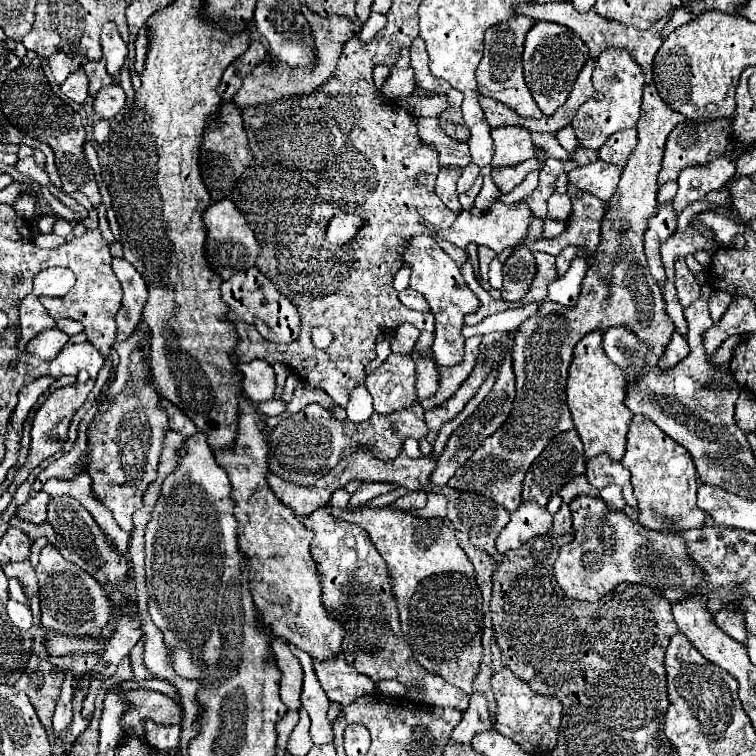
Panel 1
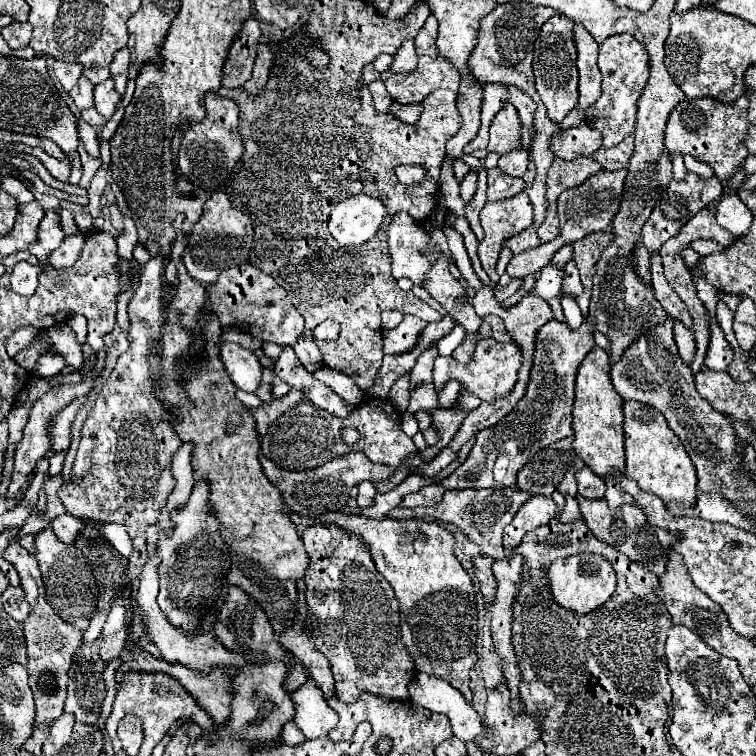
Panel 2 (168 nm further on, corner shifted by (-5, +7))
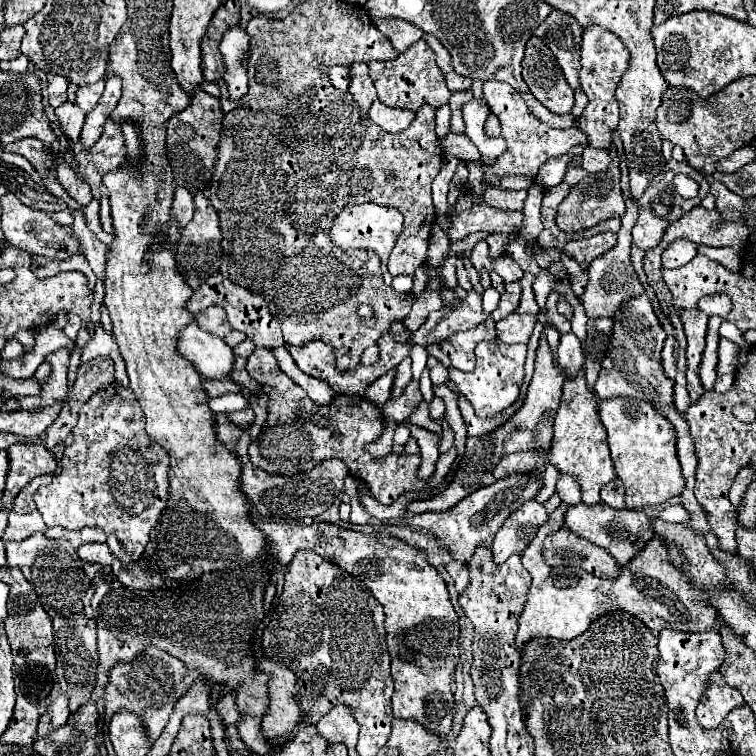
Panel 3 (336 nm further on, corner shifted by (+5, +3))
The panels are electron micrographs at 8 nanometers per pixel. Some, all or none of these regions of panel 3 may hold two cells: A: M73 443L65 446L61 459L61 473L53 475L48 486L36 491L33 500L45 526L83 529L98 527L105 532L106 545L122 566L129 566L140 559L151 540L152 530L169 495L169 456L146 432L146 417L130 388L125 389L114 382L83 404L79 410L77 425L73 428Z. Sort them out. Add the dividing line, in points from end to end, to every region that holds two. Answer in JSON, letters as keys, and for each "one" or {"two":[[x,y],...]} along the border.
{"A":"one"}

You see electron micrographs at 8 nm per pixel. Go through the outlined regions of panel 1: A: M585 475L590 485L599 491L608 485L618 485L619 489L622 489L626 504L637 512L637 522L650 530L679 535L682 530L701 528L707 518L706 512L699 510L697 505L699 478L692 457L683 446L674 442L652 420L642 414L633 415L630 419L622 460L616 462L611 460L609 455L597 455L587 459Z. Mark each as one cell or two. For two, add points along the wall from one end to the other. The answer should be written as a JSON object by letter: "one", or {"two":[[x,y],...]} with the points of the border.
{"A":{"two":[[620,461],[630,475],[629,479],[637,505],[637,513]]}}

